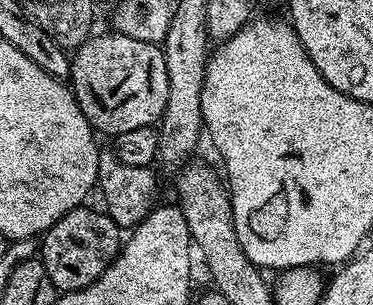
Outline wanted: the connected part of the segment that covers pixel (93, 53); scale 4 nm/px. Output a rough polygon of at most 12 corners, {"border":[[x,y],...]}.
{"border":[[111,31],[73,51],[70,87],[115,138],[163,116],[163,49]]}

